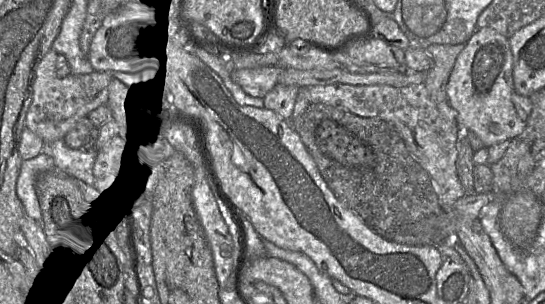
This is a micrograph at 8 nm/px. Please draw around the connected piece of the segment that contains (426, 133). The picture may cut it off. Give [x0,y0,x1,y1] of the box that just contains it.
[300,83,466,211]

